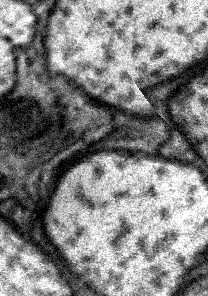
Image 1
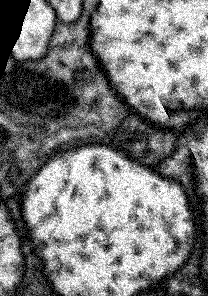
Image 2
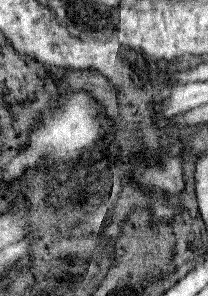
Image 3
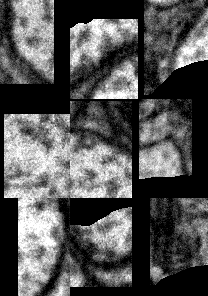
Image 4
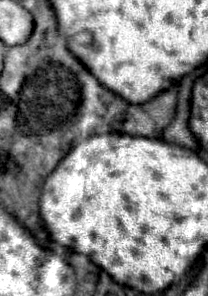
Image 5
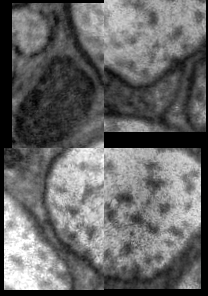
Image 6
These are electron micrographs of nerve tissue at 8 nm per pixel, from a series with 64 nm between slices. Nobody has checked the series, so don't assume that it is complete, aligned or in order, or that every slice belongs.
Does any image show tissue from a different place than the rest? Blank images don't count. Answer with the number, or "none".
3

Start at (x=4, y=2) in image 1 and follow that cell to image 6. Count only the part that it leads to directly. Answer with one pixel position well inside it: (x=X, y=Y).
(x=24, y=26)

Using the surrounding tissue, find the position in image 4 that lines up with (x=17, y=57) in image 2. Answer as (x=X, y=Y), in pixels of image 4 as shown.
(x=183, y=161)

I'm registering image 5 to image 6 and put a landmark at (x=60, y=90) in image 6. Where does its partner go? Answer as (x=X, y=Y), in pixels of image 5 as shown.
(x=55, y=83)

